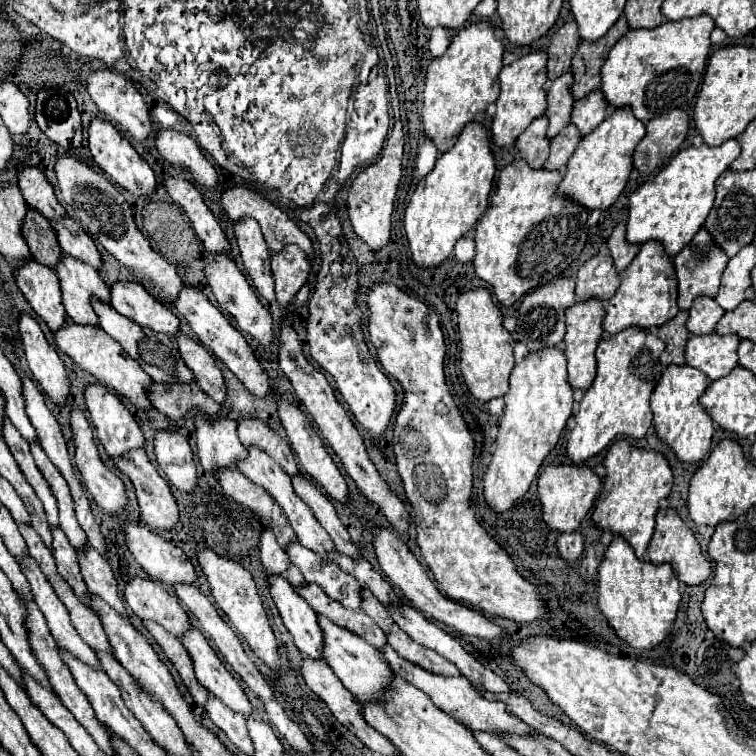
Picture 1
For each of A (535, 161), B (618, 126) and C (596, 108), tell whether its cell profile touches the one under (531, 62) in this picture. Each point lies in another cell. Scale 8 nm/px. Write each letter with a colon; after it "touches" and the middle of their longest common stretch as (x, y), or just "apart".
A: touches (528, 126)
B: apart
C: apart

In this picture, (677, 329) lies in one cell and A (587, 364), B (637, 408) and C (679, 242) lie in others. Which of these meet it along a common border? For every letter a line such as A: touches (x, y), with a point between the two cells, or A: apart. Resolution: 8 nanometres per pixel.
A: apart
B: touches (664, 347)
C: apart

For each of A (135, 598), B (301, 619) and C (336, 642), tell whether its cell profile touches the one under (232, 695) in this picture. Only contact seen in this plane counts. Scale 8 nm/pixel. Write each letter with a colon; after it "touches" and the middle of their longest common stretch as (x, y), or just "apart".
A: touches (186, 630)
B: apart
C: apart

